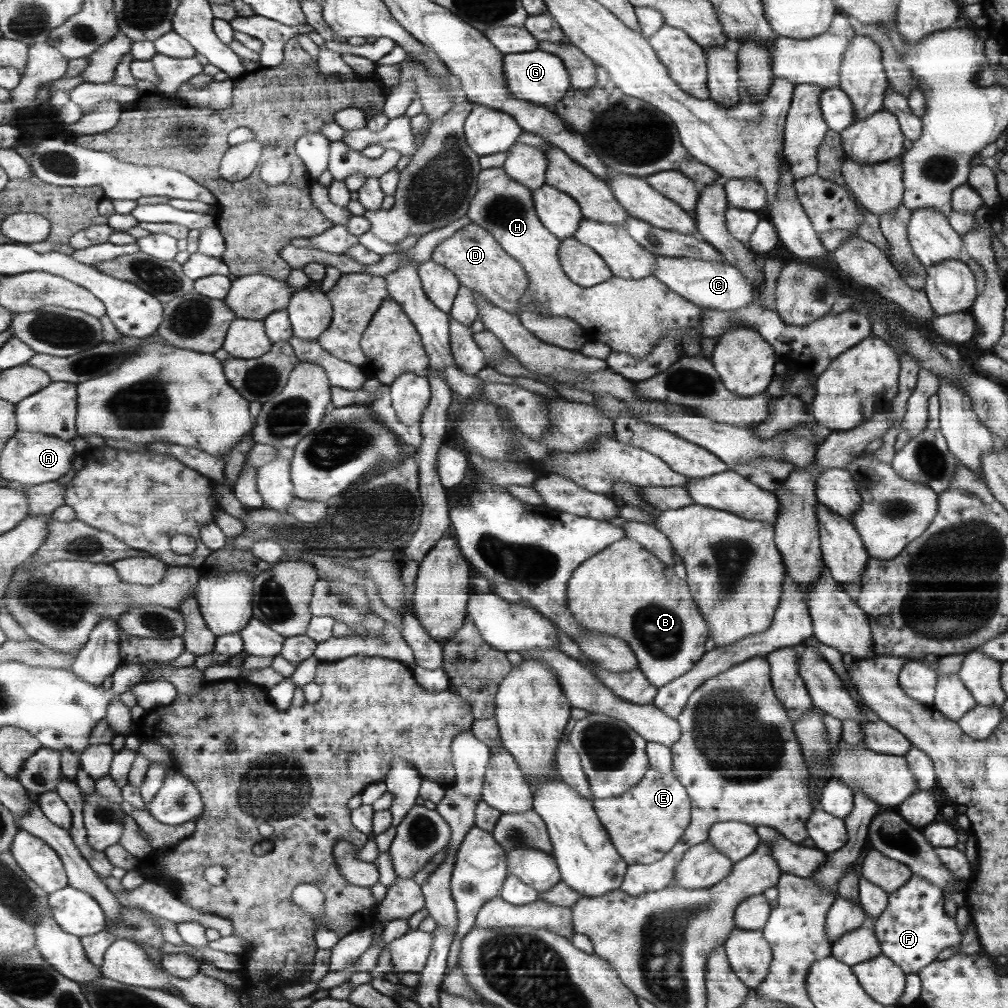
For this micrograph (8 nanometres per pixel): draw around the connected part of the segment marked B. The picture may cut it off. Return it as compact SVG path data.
M628 536L592 558L585 560L586 564L582 564L582 568L578 567L568 582L568 607L572 609L573 616L592 632L628 641L637 655L639 668L656 688L664 687L692 670L704 658L704 642L708 640L709 625L697 607L693 594L688 592L689 584L684 579L676 578L674 566L666 564L642 546L641 542Z

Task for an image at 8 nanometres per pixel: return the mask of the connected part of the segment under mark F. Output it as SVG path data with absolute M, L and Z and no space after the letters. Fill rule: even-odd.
M912 874L913 878L909 880L904 887L898 888L898 891L888 894L889 904L875 920L873 931L880 943L881 953L890 957L906 973L917 973L921 968L928 967L930 963L936 962L937 955L944 948L951 946L960 946L962 933L956 926L955 918L950 918L944 910L945 899L943 890L936 885L930 884L928 880L922 879L917 874Z

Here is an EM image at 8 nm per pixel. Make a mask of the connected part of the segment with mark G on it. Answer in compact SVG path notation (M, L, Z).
M541 48L530 52L503 55L502 75L504 75L509 93L512 93L514 98L547 107L551 107L564 98L566 91L572 87L569 72L565 68L565 61Z

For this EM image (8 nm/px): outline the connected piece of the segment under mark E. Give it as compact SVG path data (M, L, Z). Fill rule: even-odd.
M648 742L649 771L636 788L610 799L593 799L600 822L609 831L622 860L630 865L657 863L681 840L692 819L692 801L672 774L672 754L666 745Z

